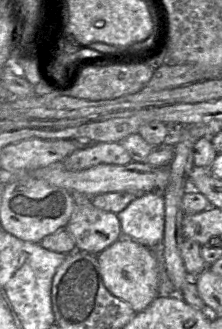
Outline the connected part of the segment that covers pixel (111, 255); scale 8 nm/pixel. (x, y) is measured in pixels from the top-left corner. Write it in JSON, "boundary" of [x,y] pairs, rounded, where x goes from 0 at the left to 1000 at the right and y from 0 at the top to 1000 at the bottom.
{"boundary":[[[541,720],[437,775],[468,866],[491,888],[572,918],[622,951],[658,939],[716,900],[712,863],[725,772],[586,720]]]}

